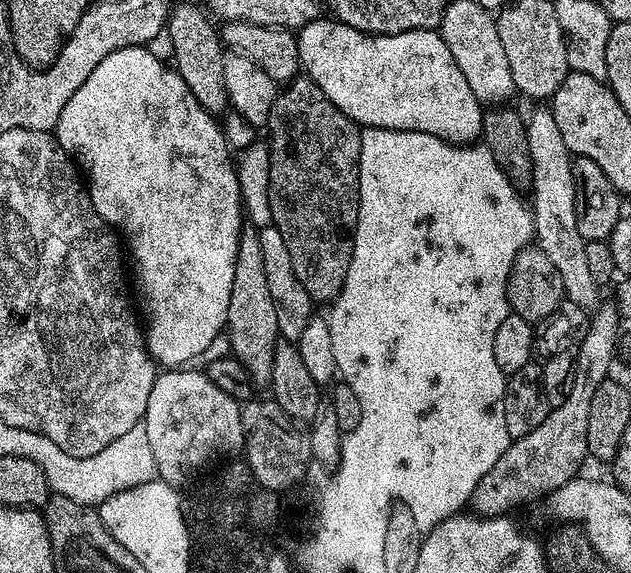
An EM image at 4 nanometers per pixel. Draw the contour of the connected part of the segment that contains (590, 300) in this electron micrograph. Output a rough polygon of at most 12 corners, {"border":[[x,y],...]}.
{"border":[[542,107],[525,118],[534,241],[565,300],[593,311],[600,286],[576,227],[572,155]]}

